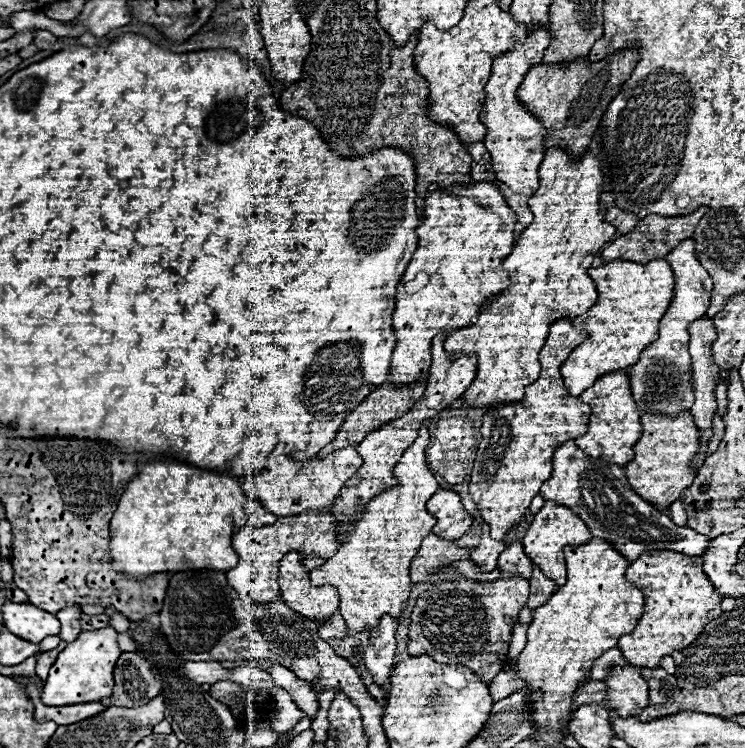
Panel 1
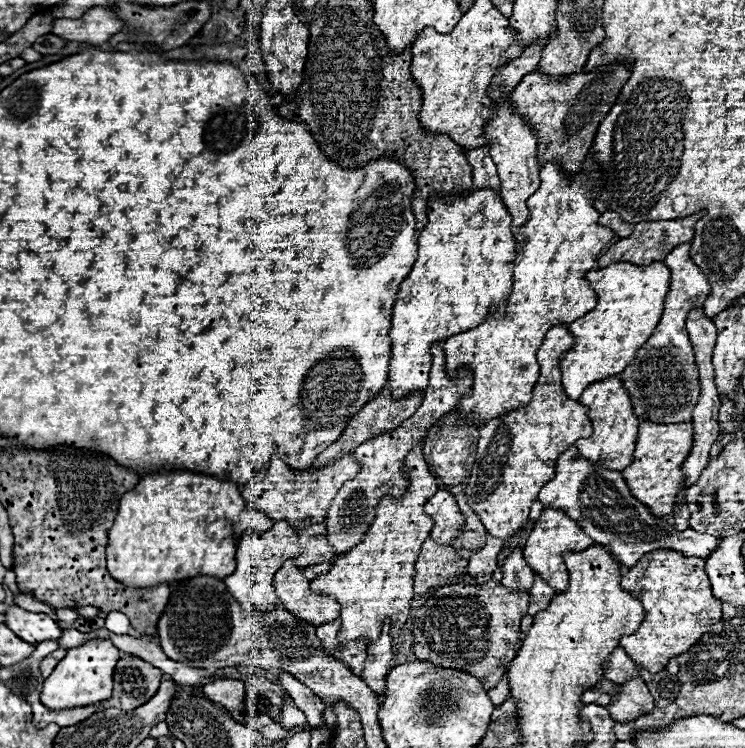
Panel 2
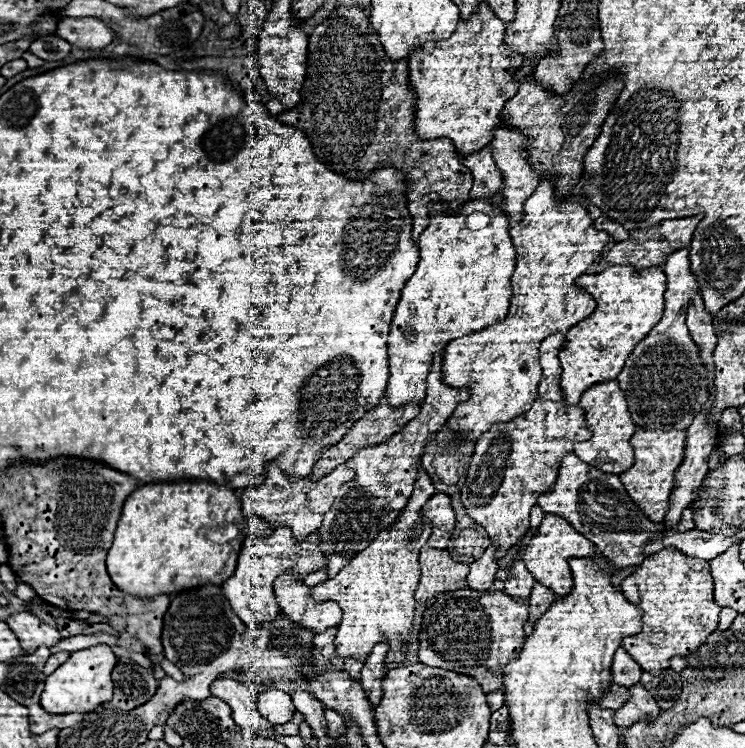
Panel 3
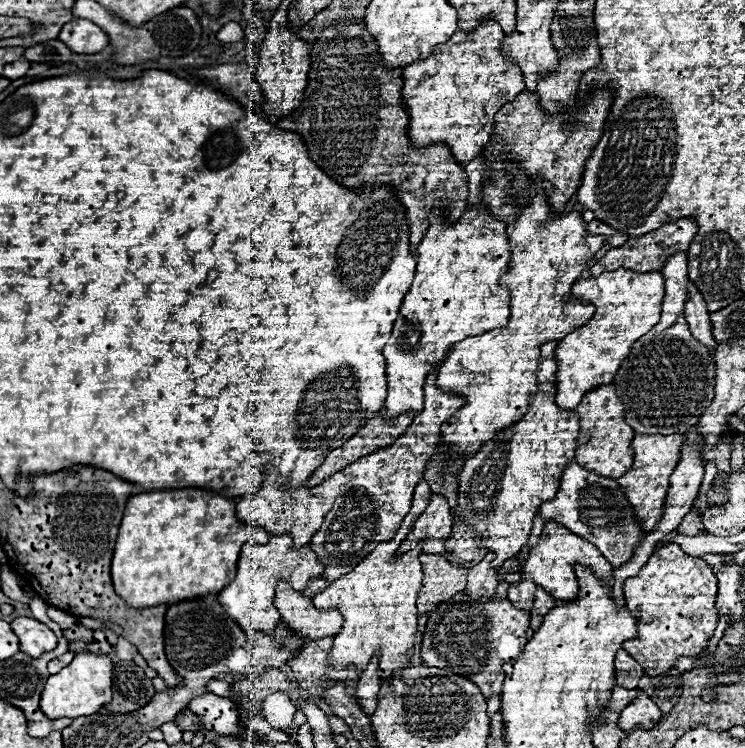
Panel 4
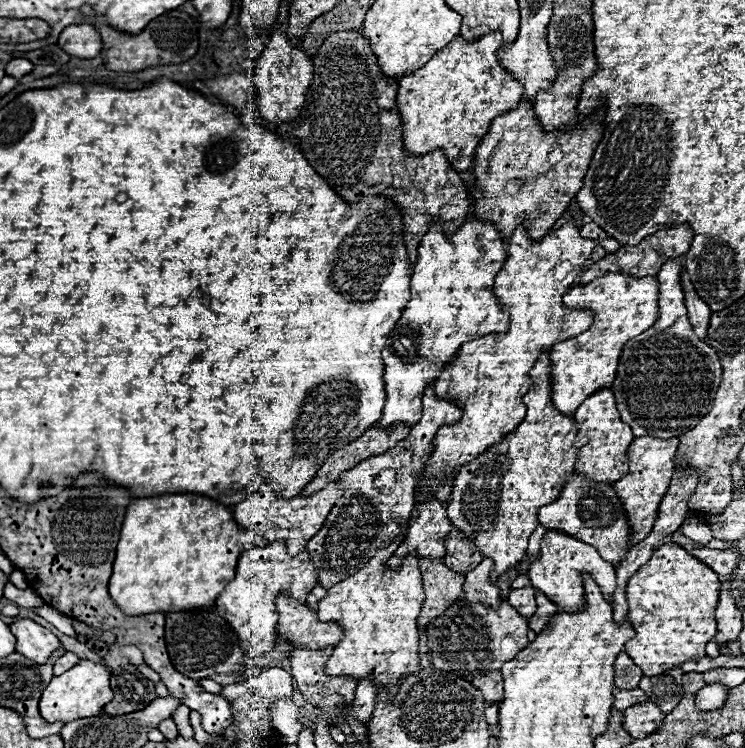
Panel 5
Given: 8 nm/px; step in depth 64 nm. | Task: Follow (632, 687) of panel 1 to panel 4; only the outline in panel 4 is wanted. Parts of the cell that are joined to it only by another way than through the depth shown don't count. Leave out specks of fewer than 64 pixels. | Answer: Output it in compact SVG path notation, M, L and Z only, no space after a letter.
M640 692L640 696L620 712L618 726L624 732L632 732L636 728L654 728L660 716L662 710L644 692Z

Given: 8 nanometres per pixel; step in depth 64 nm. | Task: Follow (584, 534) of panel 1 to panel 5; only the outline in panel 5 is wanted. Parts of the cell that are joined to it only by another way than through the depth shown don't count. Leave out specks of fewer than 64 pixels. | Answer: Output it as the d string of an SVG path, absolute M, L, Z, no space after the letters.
M546 532L542 538L540 548L540 560L532 562L528 568L528 576L534 588L544 592L560 610L564 612L576 612L576 608L584 608L584 574L590 574L600 590L604 592L604 598L612 604L614 602L614 588L616 588L616 568L600 558L596 548L590 544L584 544L580 540L574 540L572 536L566 536L562 532Z

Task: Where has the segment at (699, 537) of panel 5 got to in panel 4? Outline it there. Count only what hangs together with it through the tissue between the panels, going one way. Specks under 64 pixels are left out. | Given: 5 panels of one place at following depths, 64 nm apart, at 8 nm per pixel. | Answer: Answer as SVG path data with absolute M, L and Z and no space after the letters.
M688 512L682 520L682 524L678 526L676 530L678 534L684 534L684 536L700 536L700 534L708 534L704 530L704 524L700 520L700 514L698 512Z

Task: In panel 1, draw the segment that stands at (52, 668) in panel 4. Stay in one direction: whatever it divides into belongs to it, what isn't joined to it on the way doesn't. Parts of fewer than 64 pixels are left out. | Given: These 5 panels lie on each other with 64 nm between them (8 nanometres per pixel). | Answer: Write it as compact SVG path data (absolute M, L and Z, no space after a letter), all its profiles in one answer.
M50 650L50 652L44 652L38 656L38 664L36 664L36 674L46 680L48 678L48 670L52 668L52 664L56 662L56 656L58 656L60 650Z

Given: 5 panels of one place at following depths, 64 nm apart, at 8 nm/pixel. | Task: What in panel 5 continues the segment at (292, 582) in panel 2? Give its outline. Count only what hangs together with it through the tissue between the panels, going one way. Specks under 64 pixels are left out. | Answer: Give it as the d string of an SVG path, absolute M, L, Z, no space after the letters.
M280 596L276 598L276 610L280 614L276 632L280 640L288 640L294 650L324 650L328 646L334 648L340 642L340 626L334 622L322 624L316 614L298 600L292 600L290 596Z

